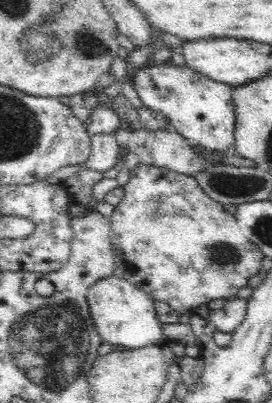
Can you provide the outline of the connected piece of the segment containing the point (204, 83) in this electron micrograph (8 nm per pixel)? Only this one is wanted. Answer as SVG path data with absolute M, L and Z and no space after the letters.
M155 65L138 71L134 77L134 88L146 108L157 110L168 120L172 131L180 133L192 146L199 146L210 152L231 152L235 146L235 106L232 87L214 80L185 66Z

